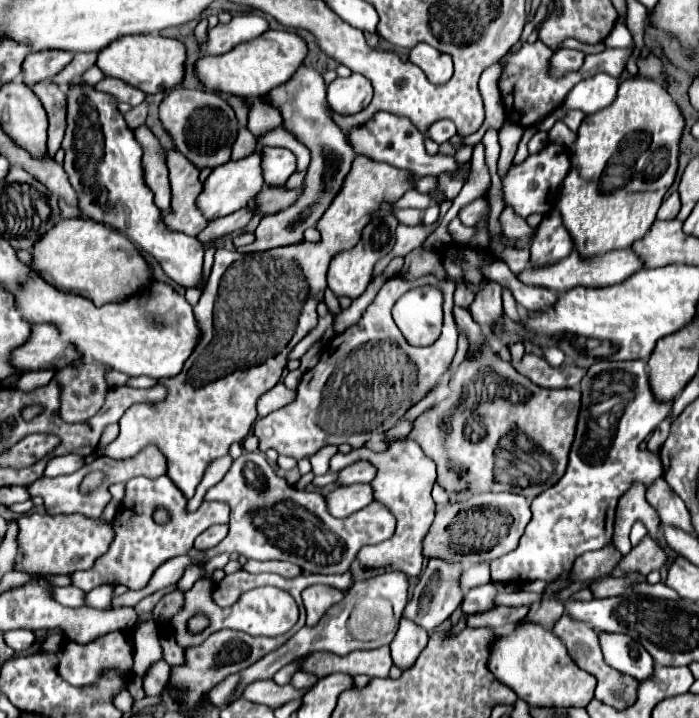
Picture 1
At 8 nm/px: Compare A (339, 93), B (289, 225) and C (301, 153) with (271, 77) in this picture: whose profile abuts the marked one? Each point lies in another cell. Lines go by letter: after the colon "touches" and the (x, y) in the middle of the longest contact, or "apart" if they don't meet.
A: apart
B: touches (285, 82)
C: apart

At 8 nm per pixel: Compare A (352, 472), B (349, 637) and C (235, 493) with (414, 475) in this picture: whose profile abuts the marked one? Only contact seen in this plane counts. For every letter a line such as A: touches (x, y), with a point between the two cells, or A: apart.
A: touches (363, 459)
B: touches (403, 573)
C: touches (382, 541)

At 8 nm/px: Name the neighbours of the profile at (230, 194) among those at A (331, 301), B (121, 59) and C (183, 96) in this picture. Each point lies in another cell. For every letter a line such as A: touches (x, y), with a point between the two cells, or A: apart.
A: apart
B: apart
C: touches (221, 164)

